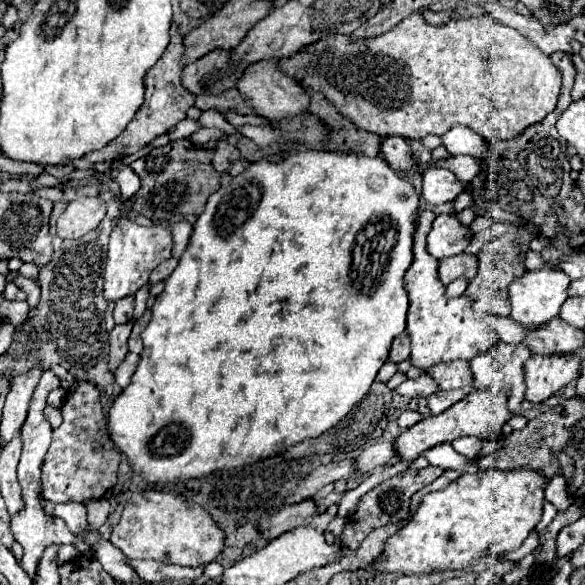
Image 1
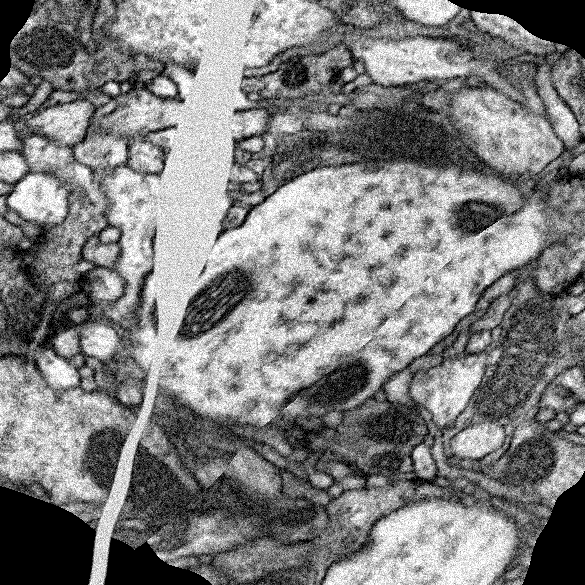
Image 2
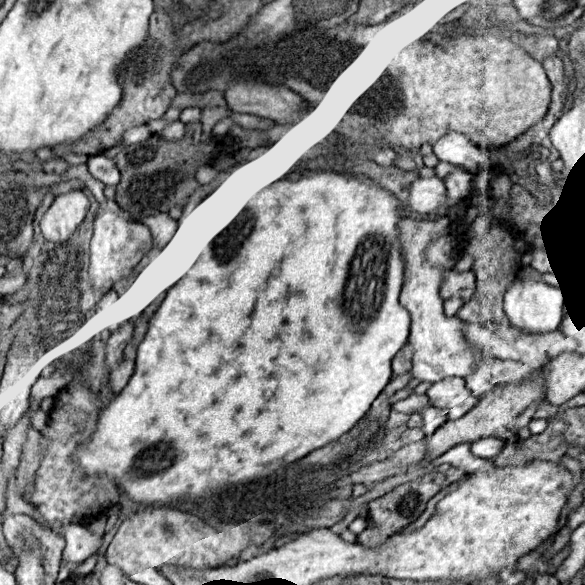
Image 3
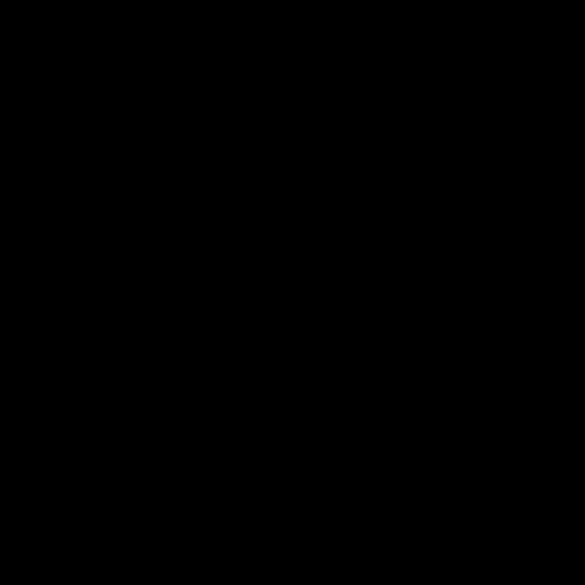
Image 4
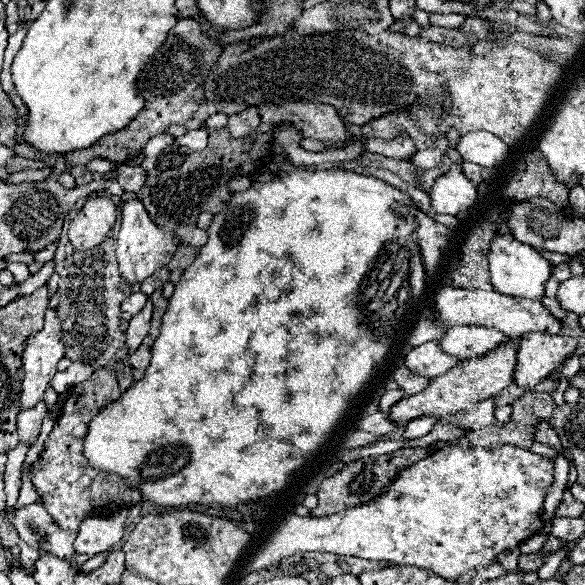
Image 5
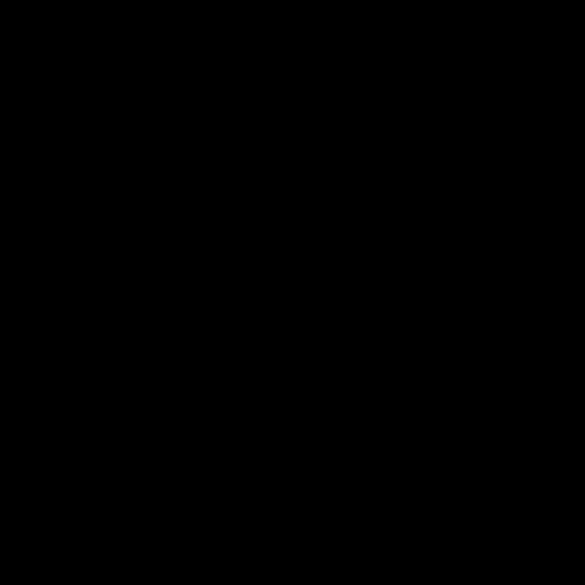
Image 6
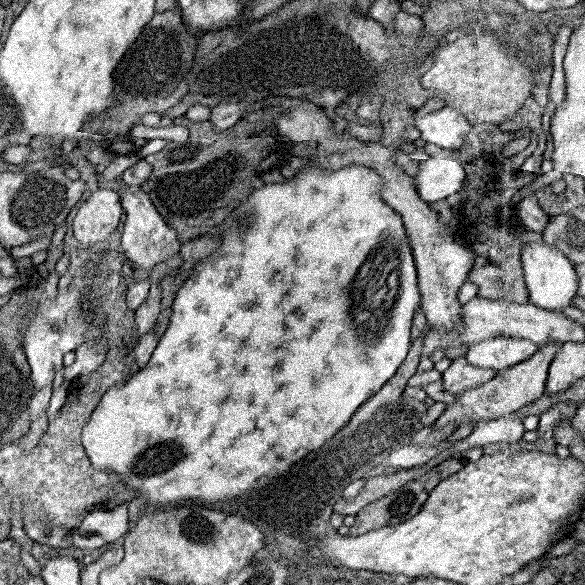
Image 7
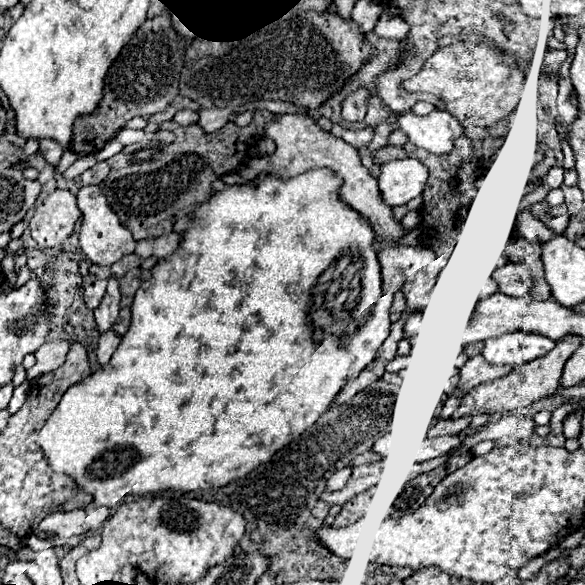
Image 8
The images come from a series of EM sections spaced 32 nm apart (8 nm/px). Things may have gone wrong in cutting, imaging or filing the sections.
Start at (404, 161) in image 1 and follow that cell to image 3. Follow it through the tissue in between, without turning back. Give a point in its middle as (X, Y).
(386, 158)

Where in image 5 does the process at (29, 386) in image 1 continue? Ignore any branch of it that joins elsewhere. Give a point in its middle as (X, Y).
(45, 350)

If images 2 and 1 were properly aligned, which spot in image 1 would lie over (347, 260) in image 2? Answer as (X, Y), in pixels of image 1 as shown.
(268, 351)

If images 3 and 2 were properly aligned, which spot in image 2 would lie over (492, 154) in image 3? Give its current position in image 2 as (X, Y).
(23, 353)

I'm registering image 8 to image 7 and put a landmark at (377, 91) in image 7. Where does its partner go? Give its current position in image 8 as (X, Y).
(360, 94)

